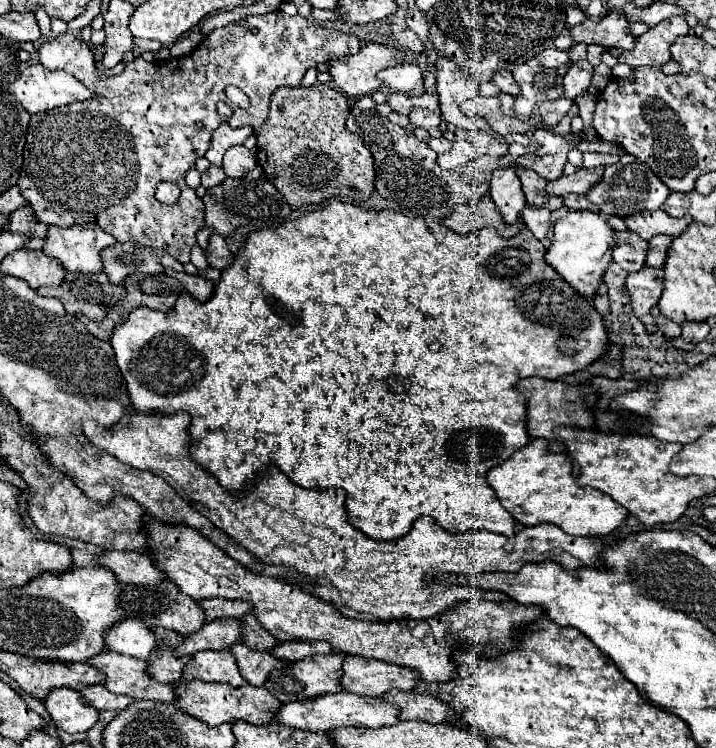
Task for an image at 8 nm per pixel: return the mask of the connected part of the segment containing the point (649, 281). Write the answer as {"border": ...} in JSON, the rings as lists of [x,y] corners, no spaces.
{"border":[[[642,268],[638,272],[628,274],[626,288],[630,294],[630,304],[636,318],[646,326],[652,334],[656,332],[656,324],[650,316],[650,308],[658,304],[662,294],[662,268]]]}

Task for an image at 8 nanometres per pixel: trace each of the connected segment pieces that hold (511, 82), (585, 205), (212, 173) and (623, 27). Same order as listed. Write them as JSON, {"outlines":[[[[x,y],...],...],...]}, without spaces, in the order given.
{"outlines":[[[[496,70],[494,76],[492,76],[492,84],[496,84],[502,92],[508,92],[512,96],[516,96],[518,90],[520,90],[518,84],[516,84],[516,80],[512,78],[512,74],[508,70]]],[[[566,196],[564,198],[564,206],[570,208],[570,210],[592,210],[592,212],[598,212],[594,204],[590,204],[584,196]]],[[[212,164],[206,172],[202,172],[202,186],[204,186],[204,188],[216,186],[216,184],[220,184],[224,178],[226,178],[226,174],[222,172],[222,168],[216,166],[216,164]]],[[[608,12],[600,22],[586,18],[582,24],[570,28],[570,36],[576,42],[604,44],[606,48],[634,48],[634,36],[628,34],[628,22],[624,16],[618,16],[618,12]]]]}

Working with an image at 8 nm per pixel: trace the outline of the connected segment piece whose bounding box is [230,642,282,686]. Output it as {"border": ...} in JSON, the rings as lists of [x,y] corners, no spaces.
{"border":[[[234,644],[230,650],[238,662],[240,674],[242,678],[252,684],[252,686],[264,686],[270,672],[274,668],[280,668],[282,662],[278,658],[274,658],[268,652],[258,652],[258,650],[250,650],[246,648],[246,644]]]}

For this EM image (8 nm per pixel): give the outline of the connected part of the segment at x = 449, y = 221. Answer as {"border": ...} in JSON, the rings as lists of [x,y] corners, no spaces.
{"border":[[[486,196],[486,200],[474,200],[474,204],[458,204],[458,212],[454,212],[454,216],[446,216],[446,228],[460,234],[480,228],[496,228],[502,238],[512,238],[518,234],[520,224],[504,224],[496,204],[490,200],[490,196]]]}

